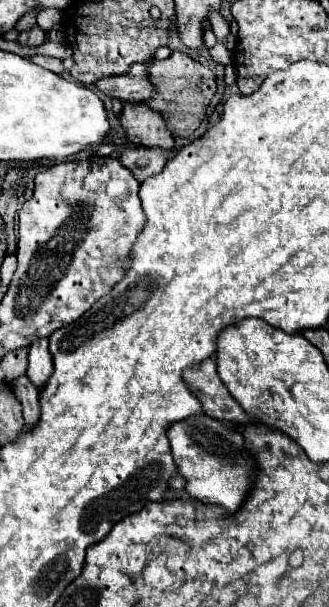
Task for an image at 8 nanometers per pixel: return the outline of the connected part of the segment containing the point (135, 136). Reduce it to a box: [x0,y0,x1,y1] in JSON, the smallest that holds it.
[121,103,173,149]

